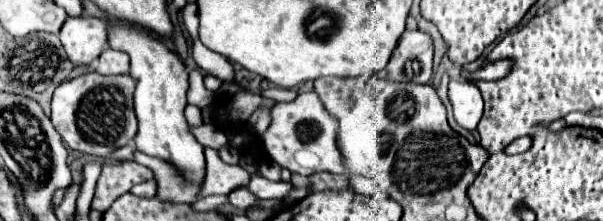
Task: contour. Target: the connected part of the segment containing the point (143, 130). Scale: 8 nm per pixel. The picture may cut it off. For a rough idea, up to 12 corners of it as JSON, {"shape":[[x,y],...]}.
{"shape":[[108,25],[130,57],[140,151],[206,173],[184,119],[188,71],[138,25]]}

